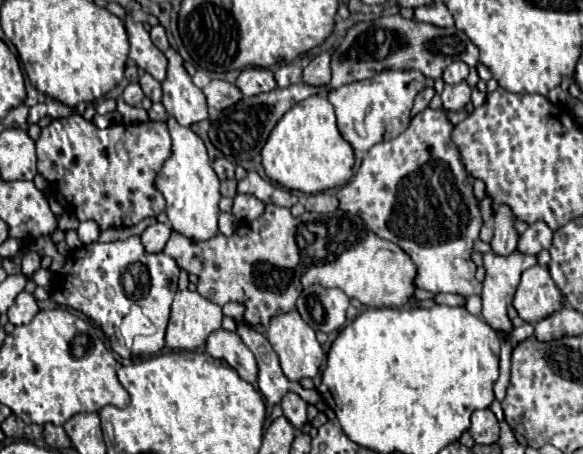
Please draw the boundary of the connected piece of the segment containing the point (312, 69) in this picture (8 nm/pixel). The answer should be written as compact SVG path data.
M332 50L318 54L306 68L304 68L304 82L306 84L328 84L330 82L330 60L332 60Z

